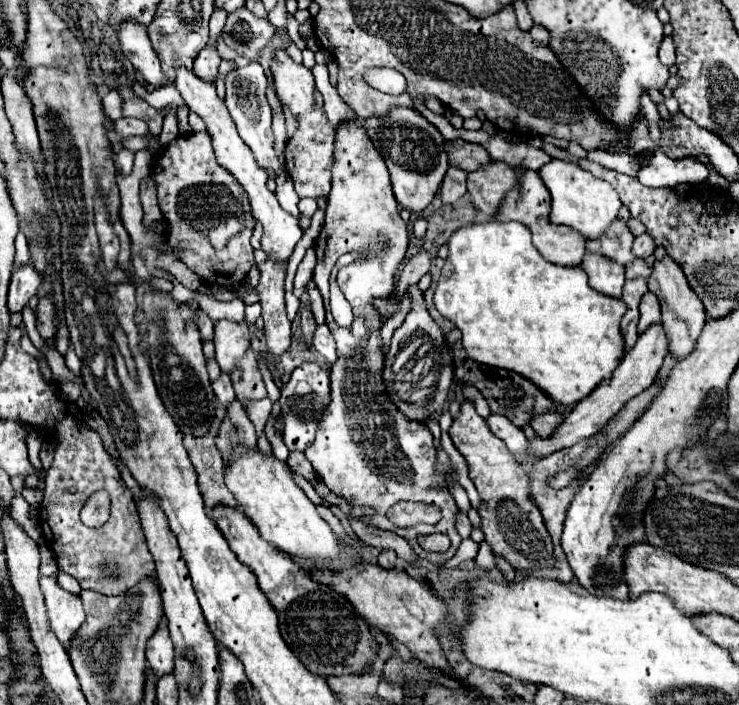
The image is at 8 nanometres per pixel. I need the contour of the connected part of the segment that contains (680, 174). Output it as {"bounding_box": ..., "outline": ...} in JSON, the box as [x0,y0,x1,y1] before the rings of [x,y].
{"bounding_box":[638,149,708,187],"outline":[[[656,149],[648,159],[648,165],[638,171],[638,181],[646,187],[676,187],[678,183],[700,183],[708,177],[706,165],[700,161],[670,159],[662,149]]]}

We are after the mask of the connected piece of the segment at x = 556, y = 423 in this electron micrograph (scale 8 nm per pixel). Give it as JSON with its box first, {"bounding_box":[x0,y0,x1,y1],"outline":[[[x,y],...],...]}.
{"bounding_box":[532,415,562,439],"outline":[[[540,415],[538,419],[534,419],[532,429],[542,439],[548,439],[560,425],[562,425],[562,415]]]}

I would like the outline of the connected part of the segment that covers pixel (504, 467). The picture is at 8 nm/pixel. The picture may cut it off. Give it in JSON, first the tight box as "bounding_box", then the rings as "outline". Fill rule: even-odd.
{"bounding_box":[450,403,556,575],"outline":[[[462,403],[460,415],[450,427],[450,437],[456,449],[464,455],[470,467],[470,479],[482,497],[478,513],[482,517],[482,533],[486,535],[486,543],[492,547],[492,553],[504,557],[516,571],[522,571],[524,575],[534,575],[536,569],[556,567],[552,537],[534,497],[530,495],[528,473],[514,461],[506,445],[492,435],[472,403]]]}

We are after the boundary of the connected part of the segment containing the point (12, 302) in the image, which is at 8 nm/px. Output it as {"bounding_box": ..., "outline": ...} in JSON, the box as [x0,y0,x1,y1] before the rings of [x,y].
{"bounding_box":[8,265,42,311],"outline":[[[18,265],[12,269],[10,279],[10,291],[8,291],[8,309],[22,311],[24,305],[38,293],[38,287],[42,285],[42,275],[36,271],[36,267],[30,265]]]}

